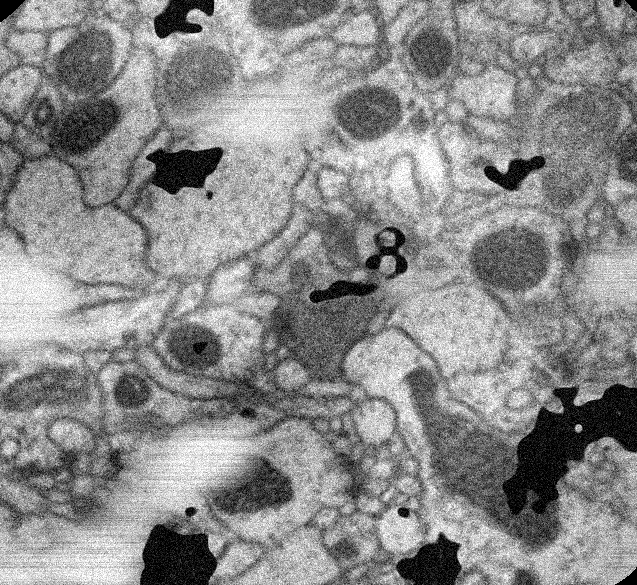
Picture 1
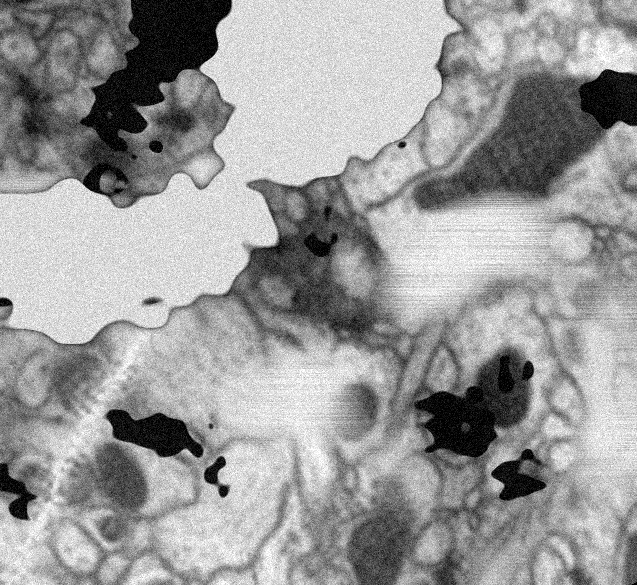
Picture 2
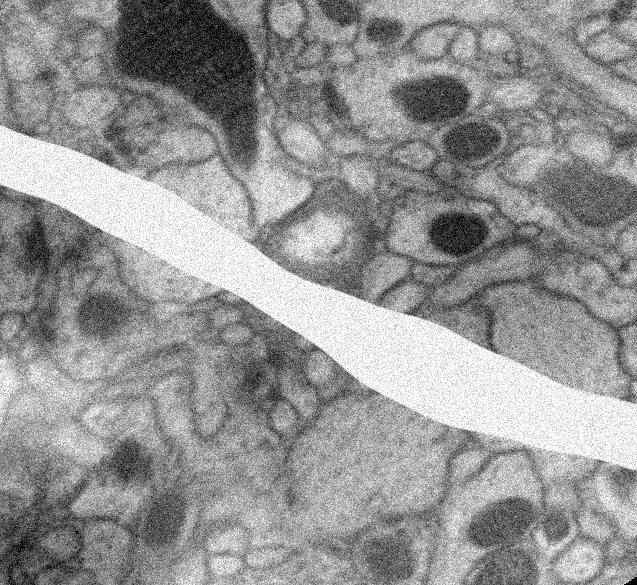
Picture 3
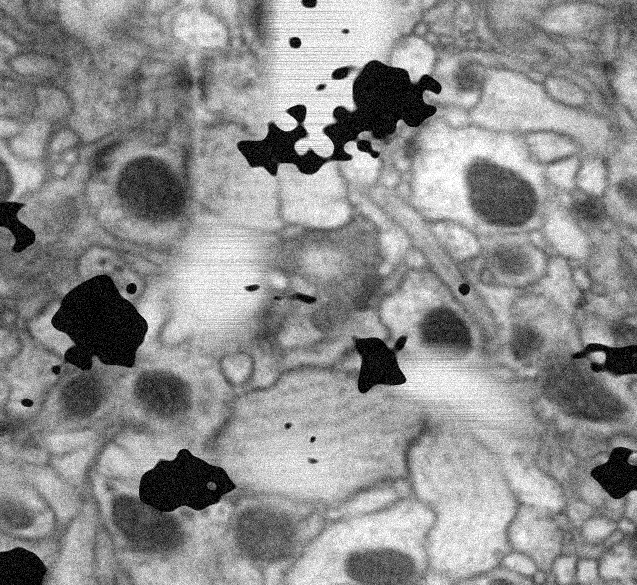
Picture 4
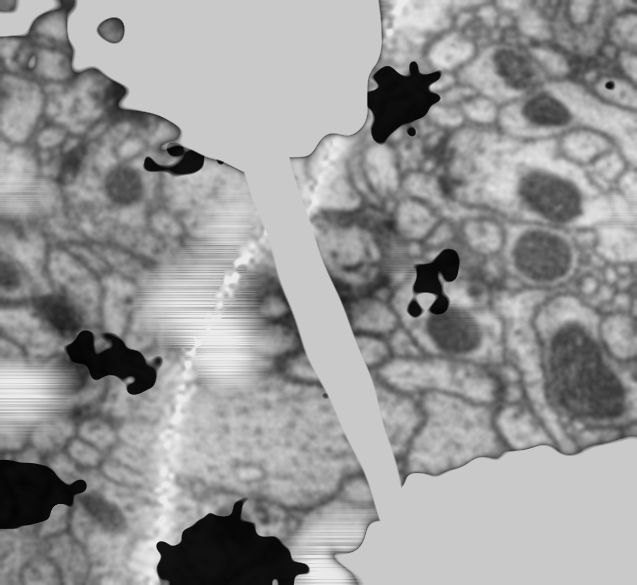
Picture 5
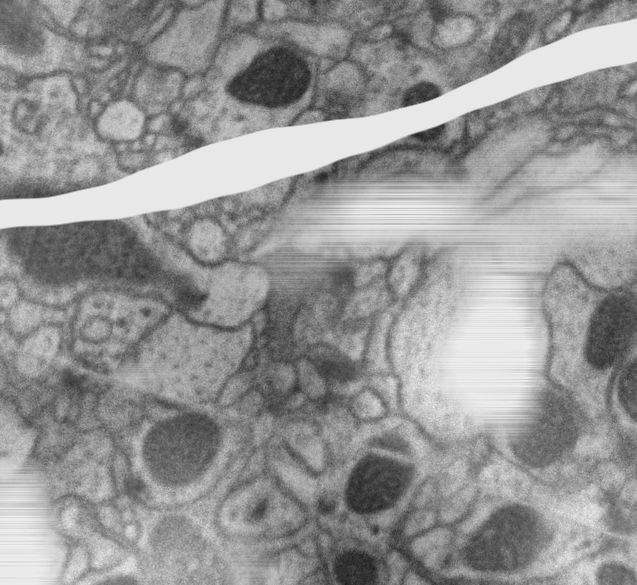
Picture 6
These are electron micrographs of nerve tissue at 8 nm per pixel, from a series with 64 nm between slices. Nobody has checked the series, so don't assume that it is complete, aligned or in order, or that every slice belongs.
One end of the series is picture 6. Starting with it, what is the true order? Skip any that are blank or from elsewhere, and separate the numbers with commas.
6, 1, 4, 2, 3, 5

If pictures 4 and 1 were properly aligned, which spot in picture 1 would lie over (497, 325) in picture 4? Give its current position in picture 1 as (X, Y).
(162, 385)

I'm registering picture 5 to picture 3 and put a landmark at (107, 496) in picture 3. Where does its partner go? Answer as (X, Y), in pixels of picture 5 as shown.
(31, 327)

